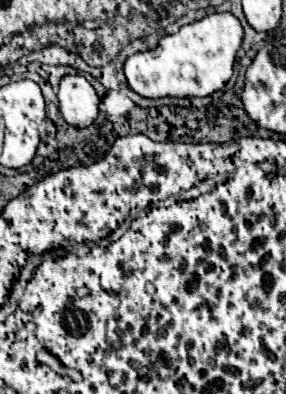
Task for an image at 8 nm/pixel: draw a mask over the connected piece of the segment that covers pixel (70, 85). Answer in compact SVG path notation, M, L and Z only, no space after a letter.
M66 75L58 87L58 99L60 113L68 125L84 129L96 121L100 97L84 75Z

